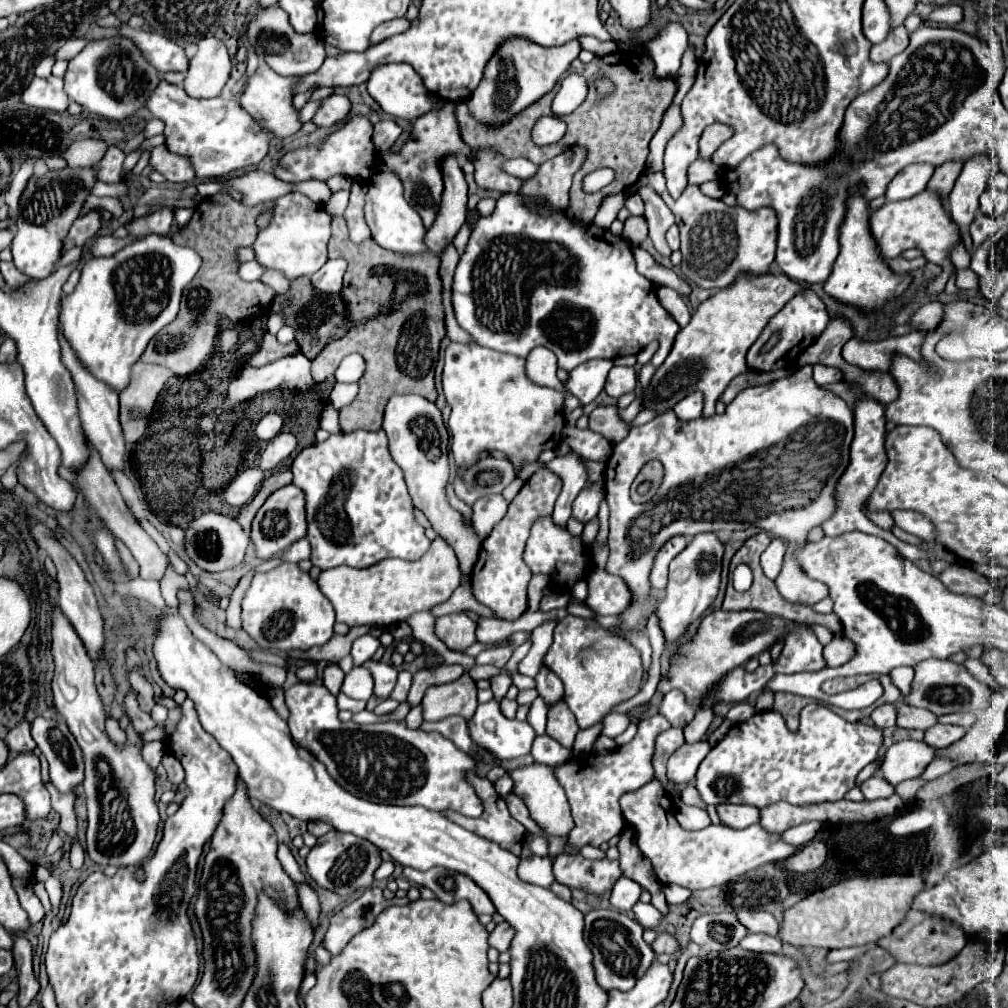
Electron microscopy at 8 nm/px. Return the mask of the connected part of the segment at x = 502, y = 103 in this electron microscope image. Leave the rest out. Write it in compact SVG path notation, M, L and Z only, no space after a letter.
M526 37L506 39L500 43L498 51L488 61L484 79L466 99L466 105L472 111L472 115L480 119L480 123L500 125L508 121L512 115L520 113L524 107L532 105L544 93L548 93L558 83L562 73L568 71L570 63L578 57L578 53L580 53L580 43L576 39L560 47L542 47Z

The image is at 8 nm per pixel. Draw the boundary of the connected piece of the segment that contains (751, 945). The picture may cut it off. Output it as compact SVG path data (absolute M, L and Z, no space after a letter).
M748 933L740 945L748 951L760 951L760 953L780 953L782 949L782 941L778 937L772 935L764 935L764 933Z

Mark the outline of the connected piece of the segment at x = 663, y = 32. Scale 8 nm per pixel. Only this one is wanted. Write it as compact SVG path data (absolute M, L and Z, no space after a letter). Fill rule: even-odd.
M668 21L646 43L646 49L656 63L656 73L662 77L676 77L684 51L688 49L689 35L680 21Z

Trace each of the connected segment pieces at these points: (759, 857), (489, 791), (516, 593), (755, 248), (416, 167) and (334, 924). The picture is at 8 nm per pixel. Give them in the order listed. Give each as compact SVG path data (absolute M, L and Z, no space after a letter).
M652 779L638 791L620 797L624 819L636 829L636 843L650 859L660 883L676 883L688 889L708 889L728 885L736 877L766 863L778 863L792 857L798 847L786 843L780 833L770 833L762 825L732 829L728 825L708 825L700 831L684 831L670 807L670 795L658 779Z
M468 775L468 781L472 781L476 785L476 793L480 793L480 799L484 803L484 813L478 819L468 819L462 815L454 815L454 813L446 813L448 819L452 819L454 823L462 825L464 829L482 835L494 843L498 843L500 847L520 855L522 851L522 841L526 835L526 829L522 823L518 823L510 811L506 801L494 791L494 783L488 779L480 779L476 775Z
M548 469L536 471L520 489L520 493L514 497L514 501L508 505L508 513L504 515L504 519L494 527L490 537L482 543L478 563L474 565L474 571L472 571L472 591L478 603L490 607L498 619L516 621L528 609L526 587L532 579L532 571L524 563L522 553L530 537L532 525L538 519L552 515L552 509L560 491L562 491L562 479L556 473Z
M662 173L642 175L638 185L648 183L666 201L666 205L676 215L676 225L682 237L682 263L680 269L684 277L704 289L724 289L728 287L740 271L766 273L776 255L778 239L778 217L772 207L760 207L748 211L740 205L726 205L722 199L706 197L698 185L688 185L680 199L672 199L666 189L666 179Z
M444 103L440 109L432 109L426 115L418 117L412 127L412 139L394 155L382 153L380 165L384 169L396 171L404 183L404 197L412 209L418 211L426 227L432 227L442 199L442 175L440 175L440 157L442 155L468 155L468 147L460 139L458 123L456 123L456 105L458 103Z
M378 887L366 889L360 899L352 901L342 911L330 917L330 927L324 937L326 951L330 951L330 955L340 955L342 949L350 943L350 939L358 931L370 927L376 921L376 917L390 905L408 905L408 897L404 899L394 897L388 901L382 897L382 889Z

